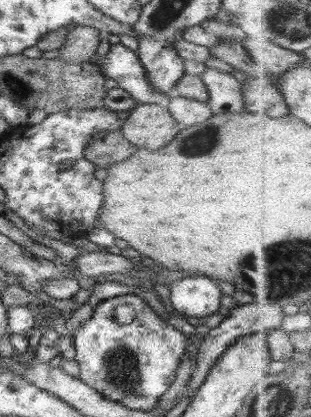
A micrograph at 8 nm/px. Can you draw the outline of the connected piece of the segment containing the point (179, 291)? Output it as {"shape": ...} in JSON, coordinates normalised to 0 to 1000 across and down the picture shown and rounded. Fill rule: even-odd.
{"shape":[[[595,664],[543,686],[547,731],[563,748],[601,760],[669,760],[720,746],[704,712],[714,703],[695,674],[659,664]]]}

